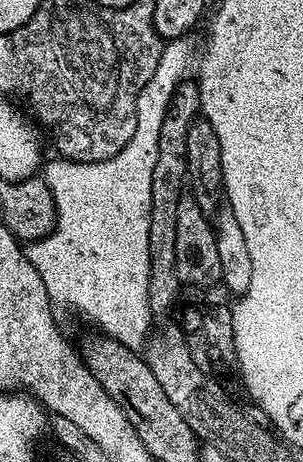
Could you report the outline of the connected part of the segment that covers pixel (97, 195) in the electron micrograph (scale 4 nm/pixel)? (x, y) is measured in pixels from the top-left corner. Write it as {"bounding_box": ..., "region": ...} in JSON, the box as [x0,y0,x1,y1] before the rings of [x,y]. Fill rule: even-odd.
{"bounding_box":[28,119,160,349],"region":[[[154,119],[142,121],[142,135],[132,133],[128,145],[110,159],[99,163],[75,163],[62,159],[58,163],[47,162],[44,178],[54,198],[54,230],[42,239],[33,240],[28,251],[34,259],[36,273],[44,281],[51,304],[66,311],[79,311],[116,341],[135,349],[143,346],[148,335],[148,308],[146,282],[150,272],[148,253],[148,221],[152,201],[152,169],[156,165],[156,141],[160,137],[160,123]]]}

